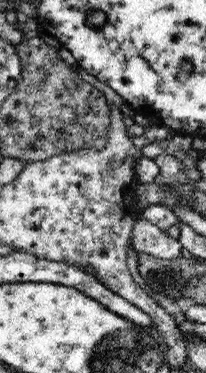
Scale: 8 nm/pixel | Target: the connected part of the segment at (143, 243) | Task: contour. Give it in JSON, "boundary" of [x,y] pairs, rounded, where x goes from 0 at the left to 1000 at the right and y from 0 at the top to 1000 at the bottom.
{"boundary":[[[694,576],[660,579],[631,630],[636,665],[665,678],[718,678],[738,686],[835,697],[883,681],[883,651],[835,638],[811,622],[767,614],[709,590]]]}

